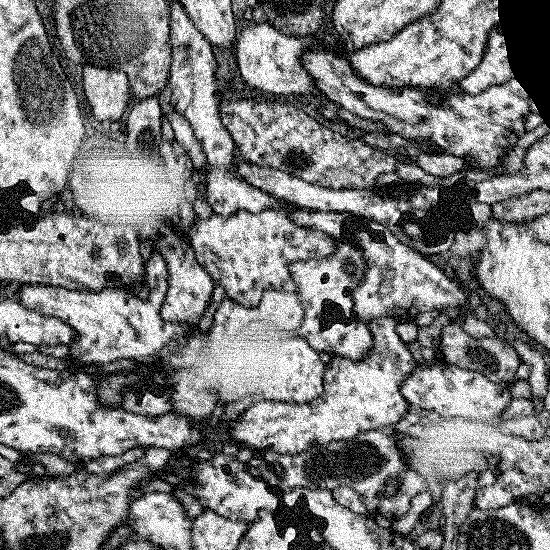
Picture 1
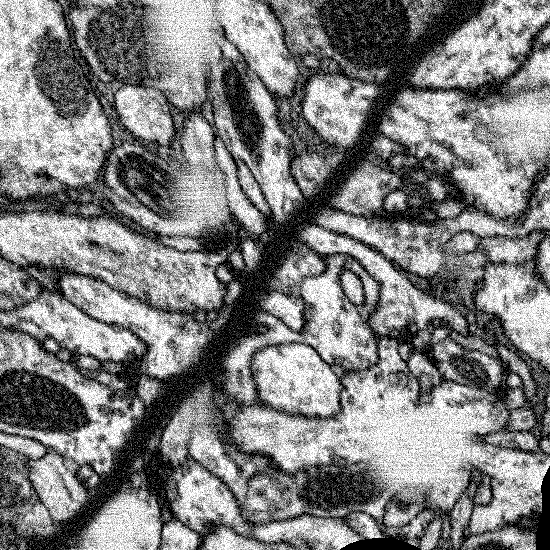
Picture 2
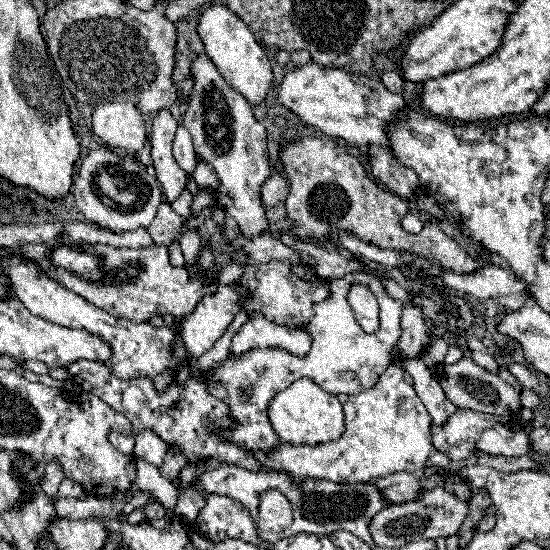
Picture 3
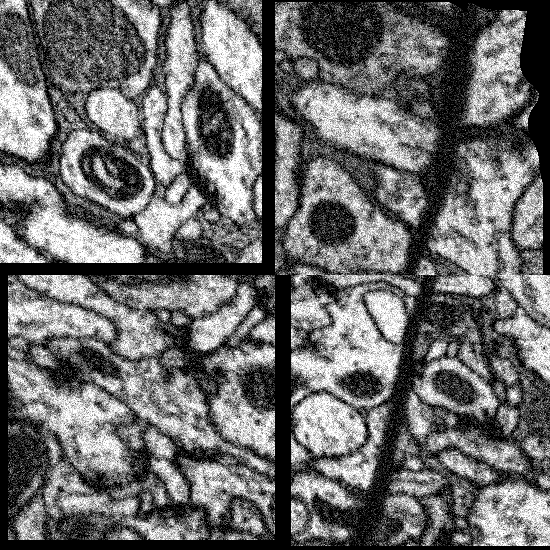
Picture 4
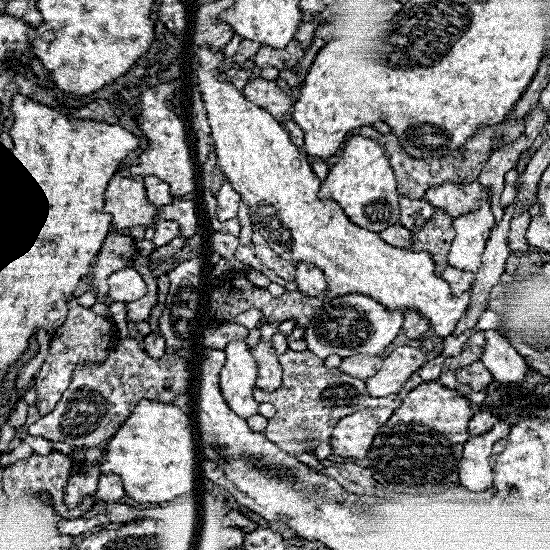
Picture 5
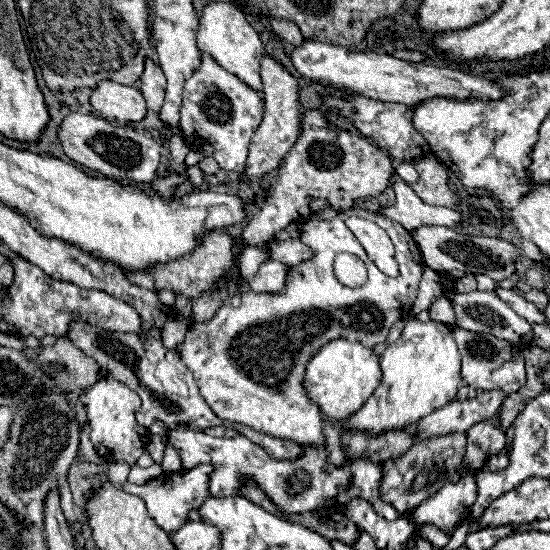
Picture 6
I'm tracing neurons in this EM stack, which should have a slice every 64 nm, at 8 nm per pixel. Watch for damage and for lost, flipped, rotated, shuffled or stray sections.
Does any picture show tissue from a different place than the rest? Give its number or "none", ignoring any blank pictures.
5

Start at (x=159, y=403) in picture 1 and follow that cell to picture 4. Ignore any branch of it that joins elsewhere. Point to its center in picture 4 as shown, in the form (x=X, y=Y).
(x=160, y=447)

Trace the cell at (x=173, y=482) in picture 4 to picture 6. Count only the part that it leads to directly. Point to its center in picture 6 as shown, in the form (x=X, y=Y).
(x=171, y=463)

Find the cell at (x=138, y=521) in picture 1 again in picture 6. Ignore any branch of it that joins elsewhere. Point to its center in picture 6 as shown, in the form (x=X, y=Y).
(x=169, y=497)

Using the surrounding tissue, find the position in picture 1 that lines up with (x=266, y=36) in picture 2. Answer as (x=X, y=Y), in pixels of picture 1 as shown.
(x=215, y=5)

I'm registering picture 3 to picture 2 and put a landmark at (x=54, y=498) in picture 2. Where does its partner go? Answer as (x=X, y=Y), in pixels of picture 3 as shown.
(x=15, y=510)

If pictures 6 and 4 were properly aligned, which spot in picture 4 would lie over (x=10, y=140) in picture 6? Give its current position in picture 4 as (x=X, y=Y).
(x=1, y=146)

